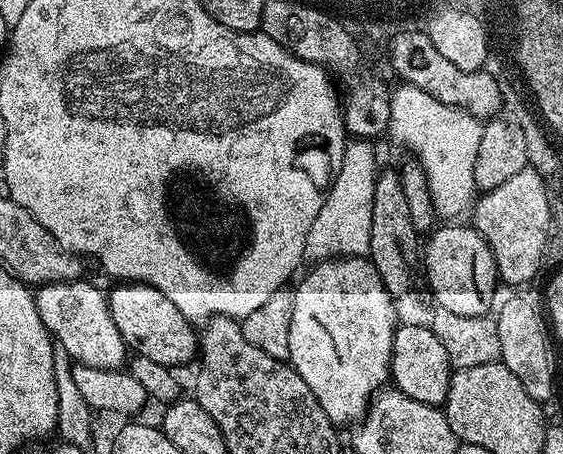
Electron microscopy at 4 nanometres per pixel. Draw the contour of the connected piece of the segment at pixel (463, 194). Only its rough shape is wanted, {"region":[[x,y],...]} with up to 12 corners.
{"region":[[419,87],[392,90],[387,130],[414,153],[441,219],[478,192],[482,122]]}

